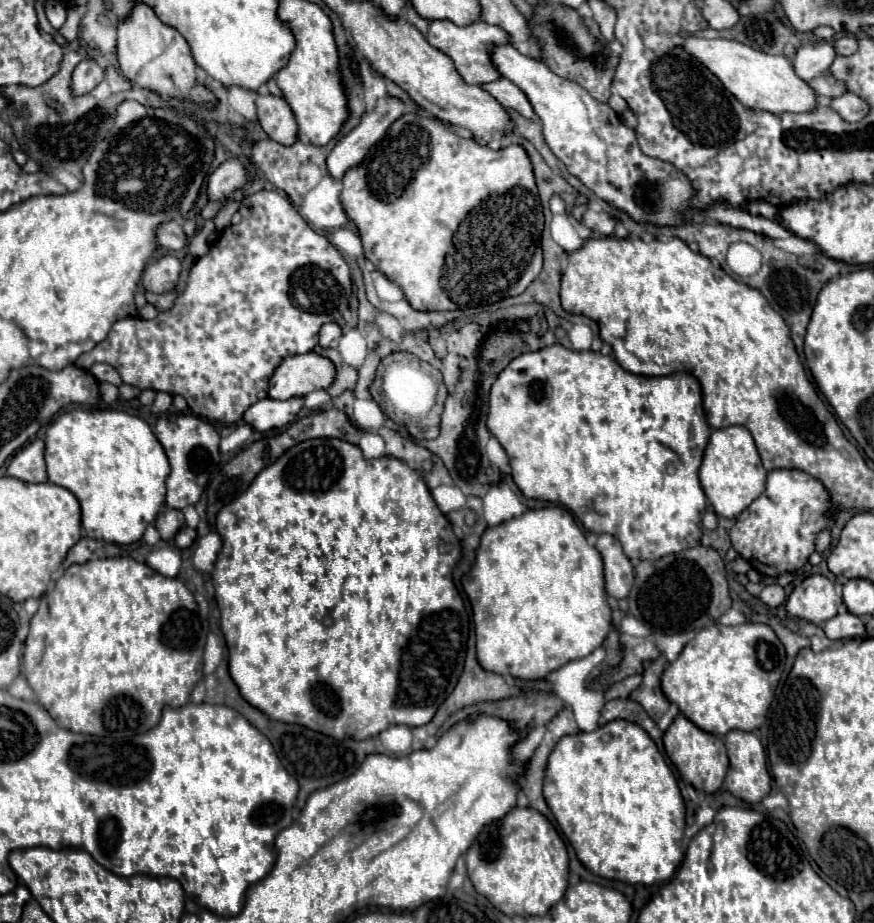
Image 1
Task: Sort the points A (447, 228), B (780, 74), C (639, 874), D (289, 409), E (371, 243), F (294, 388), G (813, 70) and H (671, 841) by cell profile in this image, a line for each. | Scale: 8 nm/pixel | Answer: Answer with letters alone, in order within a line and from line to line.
A E
B
C H
D
F
G

